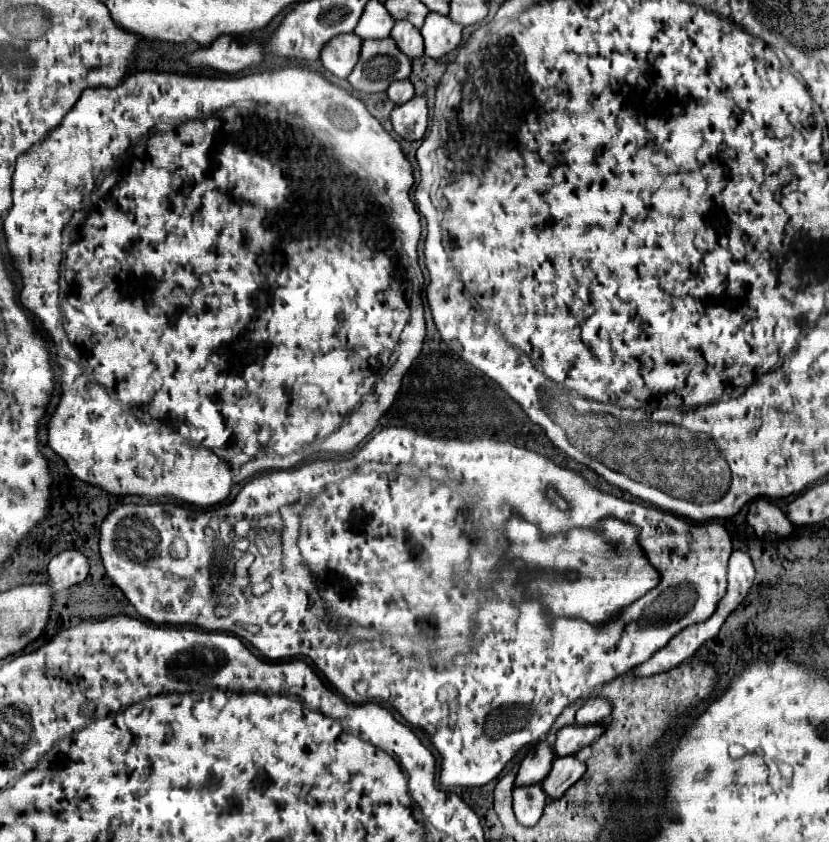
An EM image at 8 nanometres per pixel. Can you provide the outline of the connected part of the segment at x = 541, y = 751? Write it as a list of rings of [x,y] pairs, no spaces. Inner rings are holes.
[[[546,739],[538,741],[534,747],[530,747],[530,751],[520,761],[520,769],[518,769],[514,787],[540,783],[548,775],[548,769],[552,767],[552,761],[554,759],[552,759],[550,743]]]

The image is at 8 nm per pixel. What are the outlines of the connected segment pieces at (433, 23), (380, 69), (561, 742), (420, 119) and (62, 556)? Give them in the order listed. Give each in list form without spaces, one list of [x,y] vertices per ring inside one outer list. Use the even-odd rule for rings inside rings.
[[[428,13],[420,33],[424,37],[424,53],[432,59],[440,59],[454,51],[462,39],[462,27],[438,13]]]
[[[390,37],[380,41],[366,39],[362,41],[356,69],[348,75],[348,83],[364,93],[384,93],[394,79],[408,79],[410,71],[412,61],[398,53]]]
[[[568,725],[558,731],[554,741],[554,757],[570,757],[582,747],[590,745],[596,737],[604,733],[604,725],[590,725],[584,729],[584,725]]]
[[[414,97],[412,101],[396,107],[390,115],[392,129],[406,141],[418,141],[424,137],[428,127],[428,105],[424,97]]]
[[[62,551],[48,563],[48,583],[52,591],[78,585],[88,575],[88,559],[80,551]]]

